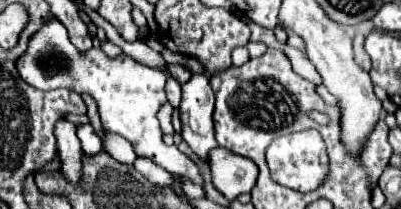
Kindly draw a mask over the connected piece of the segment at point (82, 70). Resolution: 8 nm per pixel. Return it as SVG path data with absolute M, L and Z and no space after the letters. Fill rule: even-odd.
M58 20L48 22L40 28L38 34L30 38L28 52L18 60L18 72L26 80L26 84L38 90L70 88L78 94L90 94L98 104L102 126L108 132L120 134L128 142L132 142L138 158L150 158L154 164L160 164L170 174L184 174L192 182L202 184L198 164L192 162L178 148L168 148L162 142L162 132L156 114L162 108L162 104L166 104L164 72L144 66L126 54L108 58L100 48L92 48L90 52L80 54L76 46L70 42L64 24Z

